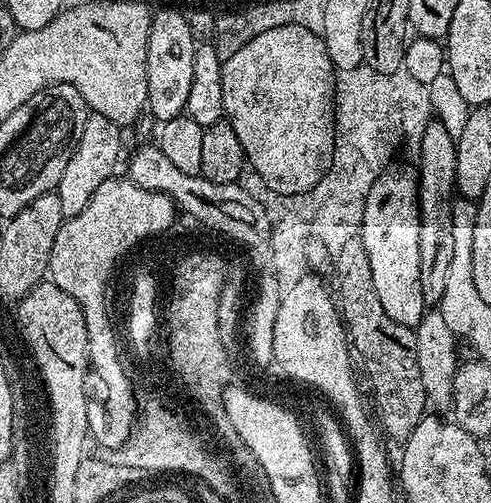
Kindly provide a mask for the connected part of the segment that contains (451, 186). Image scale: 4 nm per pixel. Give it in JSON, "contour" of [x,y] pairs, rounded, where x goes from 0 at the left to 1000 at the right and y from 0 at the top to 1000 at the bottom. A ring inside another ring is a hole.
{"contour":[[[880,237],[866,252],[866,264],[851,278],[853,324],[853,433],[857,451],[855,521],[857,586],[864,608],[890,610],[906,583],[908,545],[923,511],[921,408],[931,374],[929,274],[906,256],[902,243]]]}

